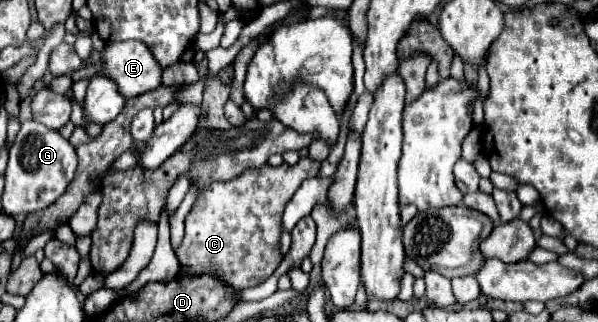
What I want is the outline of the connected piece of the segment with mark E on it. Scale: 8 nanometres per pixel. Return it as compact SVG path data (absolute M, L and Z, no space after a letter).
M142 41L106 45L102 53L104 75L118 83L124 97L138 97L162 85L162 67Z

